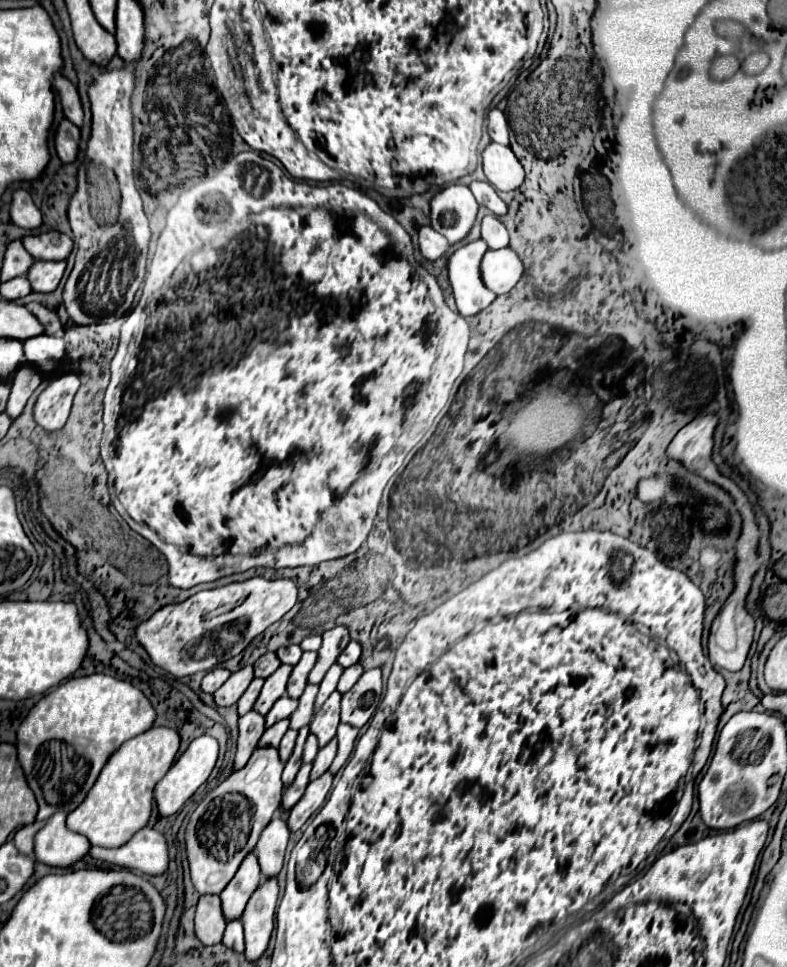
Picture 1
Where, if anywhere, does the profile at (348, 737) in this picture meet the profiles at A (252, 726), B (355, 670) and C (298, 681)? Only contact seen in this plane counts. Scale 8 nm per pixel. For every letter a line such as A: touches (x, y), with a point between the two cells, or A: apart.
A: apart
B: apart
C: apart

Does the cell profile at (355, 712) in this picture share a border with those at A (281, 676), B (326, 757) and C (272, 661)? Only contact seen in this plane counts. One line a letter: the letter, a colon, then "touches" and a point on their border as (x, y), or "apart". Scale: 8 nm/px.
A: apart
B: apart
C: apart

